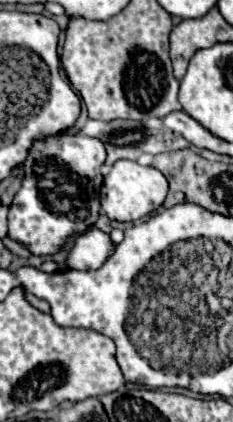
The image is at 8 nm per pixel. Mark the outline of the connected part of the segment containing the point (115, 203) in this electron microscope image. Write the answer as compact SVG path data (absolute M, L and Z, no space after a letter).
M120 159L112 165L110 173L104 175L100 187L100 207L114 221L136 221L162 205L168 193L166 177L154 167L142 167L134 161Z

